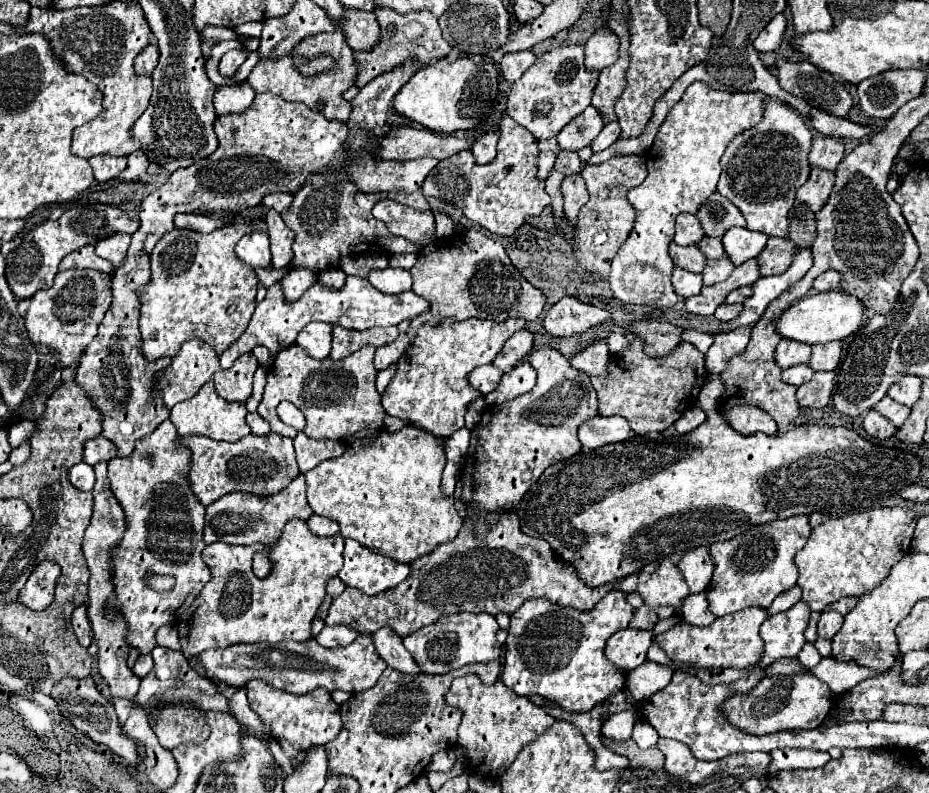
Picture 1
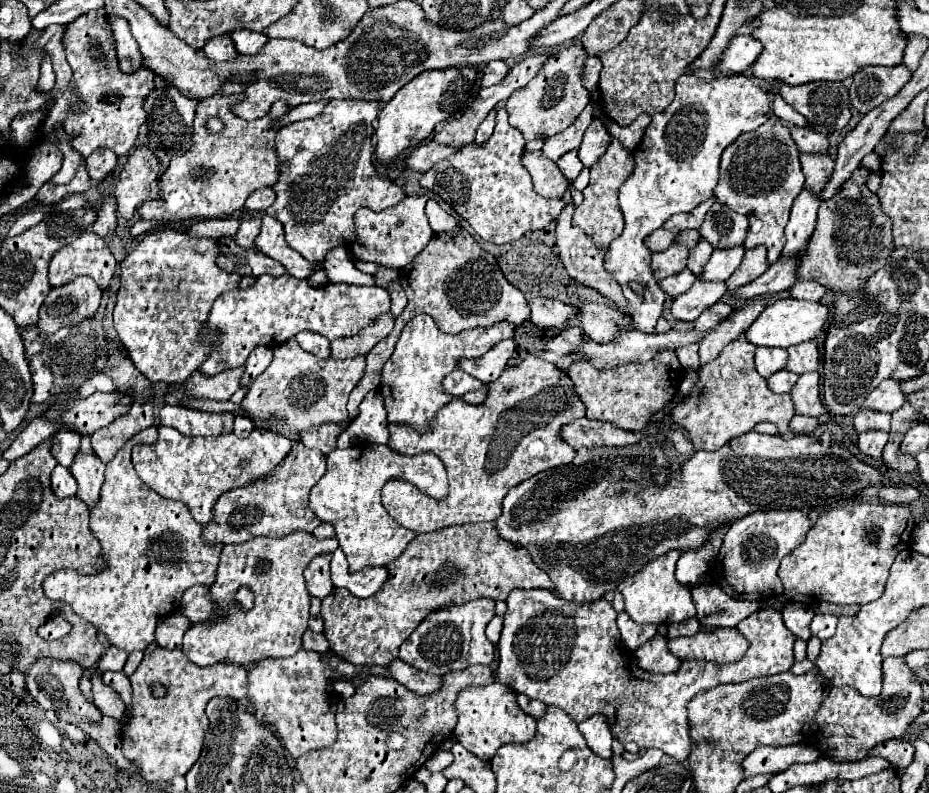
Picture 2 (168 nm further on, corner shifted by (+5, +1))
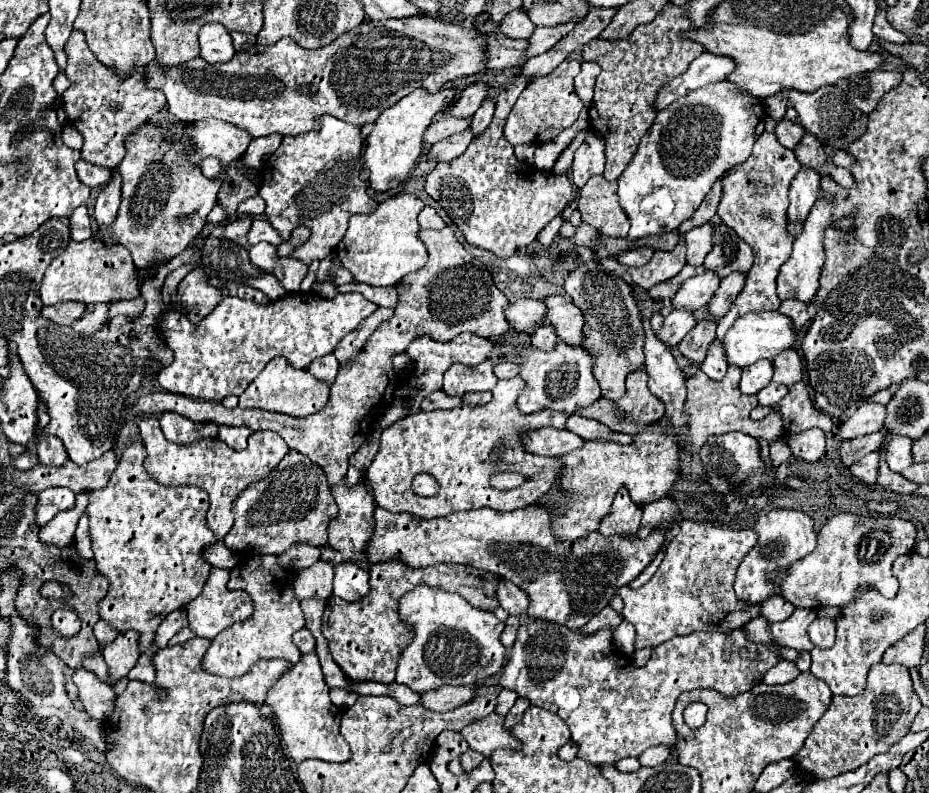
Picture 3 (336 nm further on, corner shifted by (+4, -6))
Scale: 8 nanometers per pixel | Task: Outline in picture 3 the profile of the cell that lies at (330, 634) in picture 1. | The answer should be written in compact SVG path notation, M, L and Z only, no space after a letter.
M300 628L298 632L294 632L294 644L298 646L298 650L302 652L302 654L308 654L308 652L314 652L314 636L310 634L310 630L308 628Z

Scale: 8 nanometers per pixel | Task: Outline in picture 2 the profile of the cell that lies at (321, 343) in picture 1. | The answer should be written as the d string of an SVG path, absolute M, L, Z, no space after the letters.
M301 331L301 333L295 335L295 339L297 339L297 343L299 343L305 351L313 353L315 357L327 359L329 353L331 353L331 351L329 351L329 339L321 337L321 335L315 333L315 331Z

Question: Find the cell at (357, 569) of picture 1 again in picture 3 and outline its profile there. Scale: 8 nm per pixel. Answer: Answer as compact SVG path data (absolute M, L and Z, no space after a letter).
M350 562L334 566L334 596L356 602L366 596L368 590L368 570Z

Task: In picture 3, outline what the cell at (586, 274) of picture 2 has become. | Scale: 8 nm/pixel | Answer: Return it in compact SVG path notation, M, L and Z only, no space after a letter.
M590 266L576 268L568 274L564 290L584 314L584 342L580 346L594 358L592 372L600 384L602 398L616 402L624 396L626 376L644 366L644 328L630 284L614 272L604 272L602 278L596 276L600 274Z

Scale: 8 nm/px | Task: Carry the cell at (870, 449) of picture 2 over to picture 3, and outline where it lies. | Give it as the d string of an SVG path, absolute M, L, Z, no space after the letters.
M872 452L870 456L864 456L862 460L854 462L848 470L858 482L872 486L876 482L876 474L878 474L878 462L880 462L880 452Z

